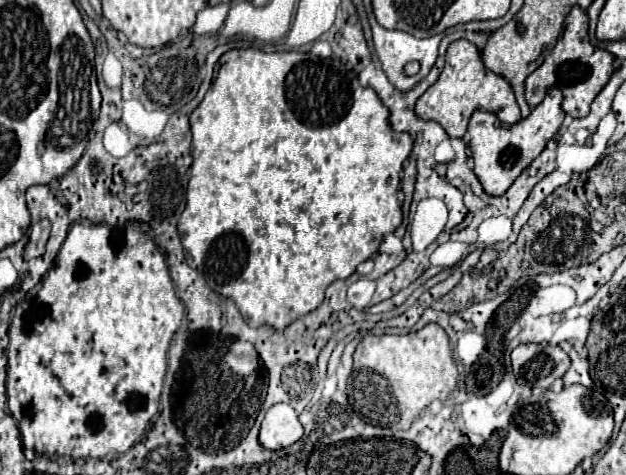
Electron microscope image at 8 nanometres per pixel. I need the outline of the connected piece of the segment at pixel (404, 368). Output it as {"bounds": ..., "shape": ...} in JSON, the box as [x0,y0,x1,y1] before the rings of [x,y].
{"bounds":[347,323,459,429],"shape":[[[429,323],[407,335],[367,335],[355,351],[355,363],[347,381],[349,405],[371,425],[409,429],[413,419],[435,399],[447,399],[457,387],[459,371],[445,329]]]}

